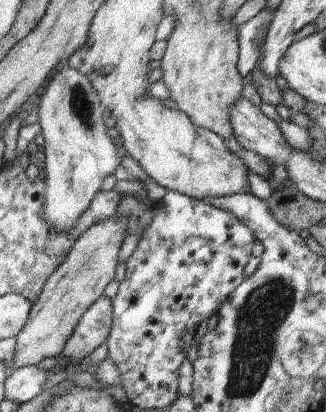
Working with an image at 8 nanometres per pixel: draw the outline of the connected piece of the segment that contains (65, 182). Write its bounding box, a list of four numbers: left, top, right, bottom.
[38,64,122,232]

